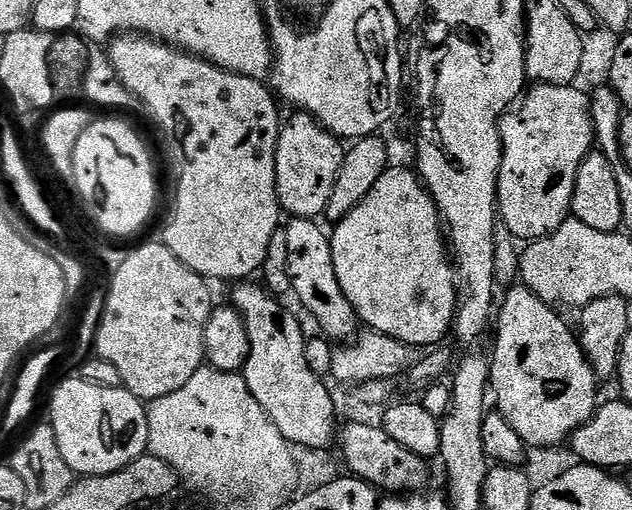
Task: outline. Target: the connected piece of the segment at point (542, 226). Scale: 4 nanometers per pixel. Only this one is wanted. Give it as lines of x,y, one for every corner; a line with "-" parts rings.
535,83
518,106
499,121
503,160
499,170
497,215
504,219
516,240
543,239
571,215
577,169
581,169
581,161
595,147
591,100
586,90
577,88

